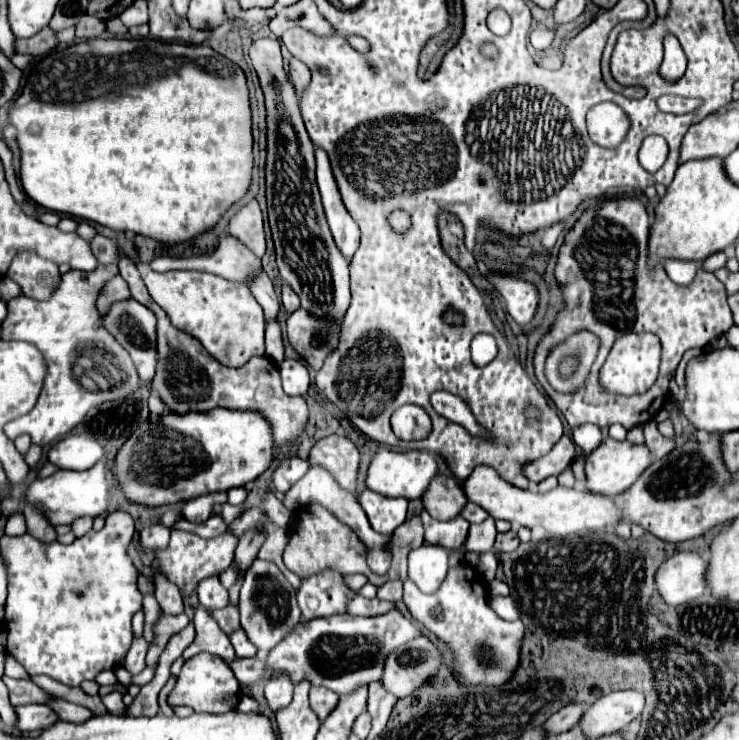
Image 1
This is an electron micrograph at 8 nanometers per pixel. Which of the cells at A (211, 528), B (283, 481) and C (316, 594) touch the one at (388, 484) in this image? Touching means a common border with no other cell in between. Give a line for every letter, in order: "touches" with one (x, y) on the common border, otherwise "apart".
A: apart
B: apart
C: apart

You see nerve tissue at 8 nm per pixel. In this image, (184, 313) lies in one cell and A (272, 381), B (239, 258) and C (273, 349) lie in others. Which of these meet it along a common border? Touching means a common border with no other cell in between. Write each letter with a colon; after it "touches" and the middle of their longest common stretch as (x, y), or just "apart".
A: touches (191, 334)
B: touches (197, 270)
C: touches (263, 338)

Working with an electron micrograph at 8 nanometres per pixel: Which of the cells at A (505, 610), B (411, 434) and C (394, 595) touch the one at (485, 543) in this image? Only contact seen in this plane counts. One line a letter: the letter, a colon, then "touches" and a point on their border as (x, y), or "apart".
A: apart
B: apart
C: apart

